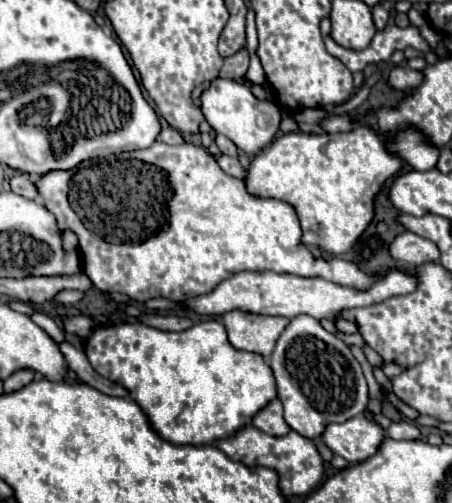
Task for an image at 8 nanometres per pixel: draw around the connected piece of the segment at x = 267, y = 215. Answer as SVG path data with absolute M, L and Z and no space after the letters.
M156 141L144 151L128 151L96 161L84 161L70 171L50 171L36 181L36 187L44 205L56 215L60 231L72 229L78 233L84 273L90 281L102 291L118 291L132 301L146 301L152 297L182 301L186 297L208 293L222 279L240 271L324 277L326 281L356 291L368 291L390 271L390 267L364 271L346 259L314 257L308 245L302 243L298 215L290 203L250 195L244 179L226 175L204 147L192 143L166 145Z

